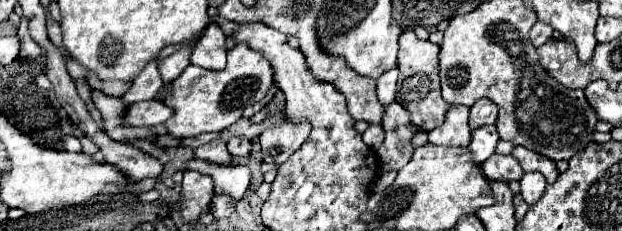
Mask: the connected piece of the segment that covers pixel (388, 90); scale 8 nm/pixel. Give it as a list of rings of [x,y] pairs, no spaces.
[[[392,67],[388,71],[384,71],[378,79],[376,79],[376,87],[378,87],[378,99],[382,105],[394,101],[394,89],[396,89],[396,79],[398,79],[398,69]]]

